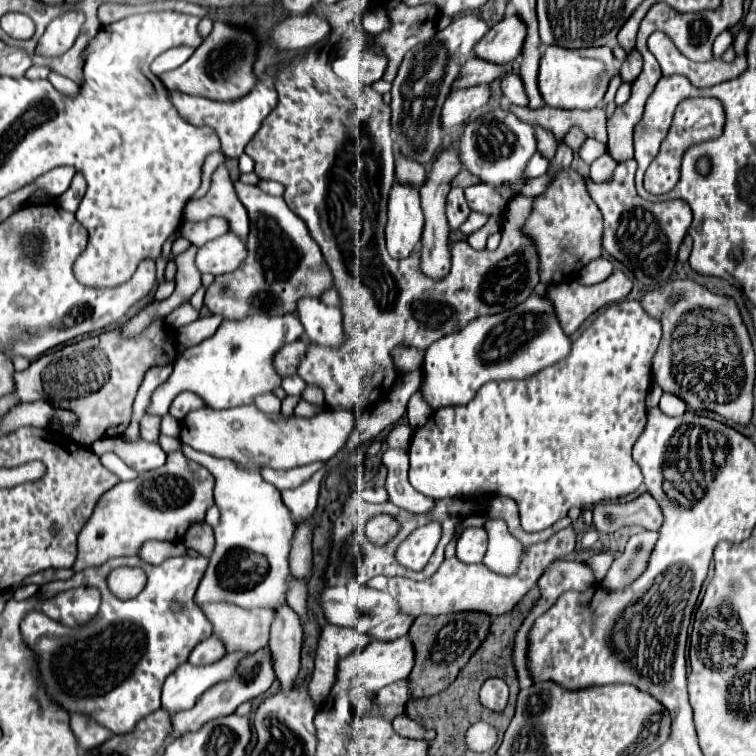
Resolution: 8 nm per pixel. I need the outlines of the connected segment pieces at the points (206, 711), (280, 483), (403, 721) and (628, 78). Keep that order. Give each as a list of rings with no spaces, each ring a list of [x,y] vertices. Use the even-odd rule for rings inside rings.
[[[264,647],[264,649],[258,649],[256,653],[252,653],[250,657],[244,657],[232,679],[228,681],[220,681],[216,685],[212,685],[210,689],[204,691],[204,695],[196,701],[196,705],[188,711],[178,711],[172,715],[172,731],[170,731],[170,739],[180,739],[182,735],[186,733],[192,733],[192,731],[198,731],[204,723],[212,721],[212,719],[218,719],[218,717],[224,717],[224,715],[230,715],[234,713],[234,709],[244,703],[244,701],[250,701],[250,699],[256,699],[260,697],[262,693],[266,693],[272,683],[276,681],[276,673],[274,673],[274,667],[272,667],[272,655],[270,655],[270,649]]]
[[[310,463],[306,467],[298,467],[298,469],[288,469],[288,471],[274,471],[274,469],[262,469],[262,477],[264,481],[272,483],[278,491],[284,489],[294,489],[298,485],[302,485],[304,481],[308,481],[312,477],[312,473],[316,473],[318,469],[322,469],[324,463]]]
[[[404,713],[398,715],[394,721],[394,731],[400,735],[400,737],[410,737],[410,739],[432,739],[436,733],[434,731],[426,731],[424,727],[420,727],[418,723],[410,721]]]
[[[632,49],[632,51],[626,55],[626,59],[622,61],[620,77],[622,77],[624,83],[632,83],[632,81],[640,75],[640,71],[642,71],[642,55],[640,55],[636,49]]]

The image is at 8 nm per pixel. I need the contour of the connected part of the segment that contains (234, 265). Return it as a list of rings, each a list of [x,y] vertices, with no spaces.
[[[228,231],[198,249],[196,267],[200,269],[200,273],[224,275],[236,271],[246,259],[246,255],[246,241],[242,241],[236,233]]]

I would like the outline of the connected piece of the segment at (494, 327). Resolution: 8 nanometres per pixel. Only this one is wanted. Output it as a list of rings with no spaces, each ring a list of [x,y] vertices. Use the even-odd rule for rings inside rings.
[[[532,295],[514,309],[478,317],[464,329],[430,345],[422,363],[424,385],[420,385],[418,391],[434,409],[464,405],[484,383],[532,377],[544,367],[564,359],[570,345],[572,341],[558,325],[552,305],[544,297]]]

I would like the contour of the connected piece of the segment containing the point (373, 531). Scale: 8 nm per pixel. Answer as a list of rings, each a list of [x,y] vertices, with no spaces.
[[[382,514],[371,518],[365,527],[365,534],[373,543],[390,541],[396,535],[396,519],[388,514]]]

